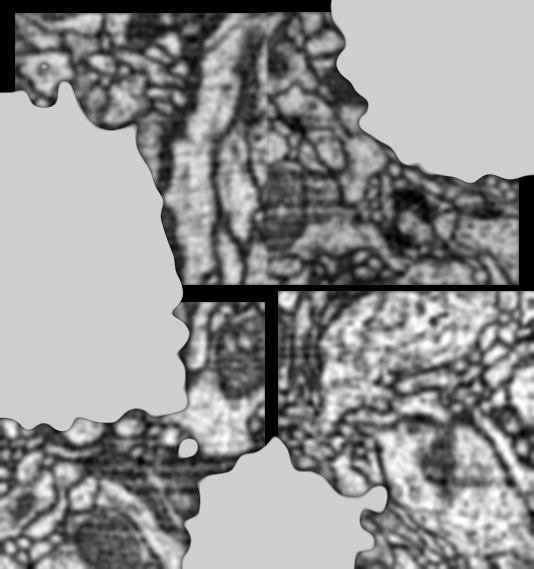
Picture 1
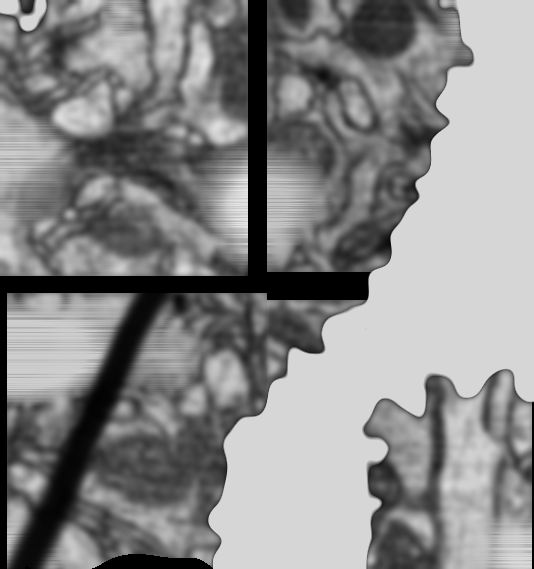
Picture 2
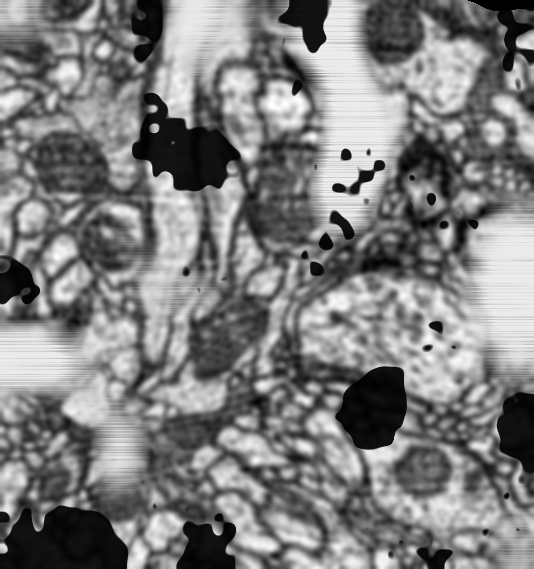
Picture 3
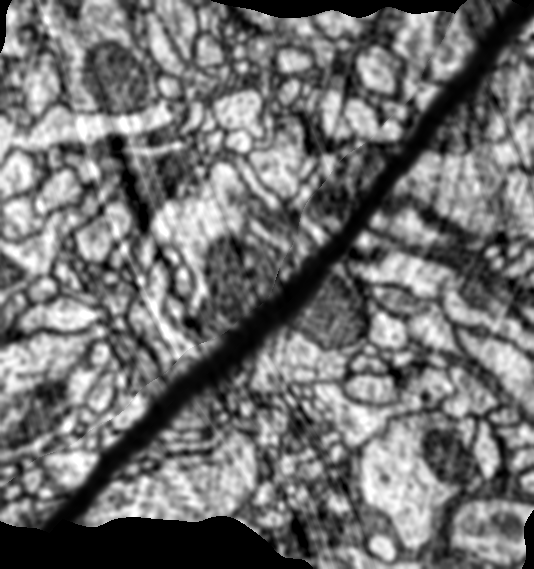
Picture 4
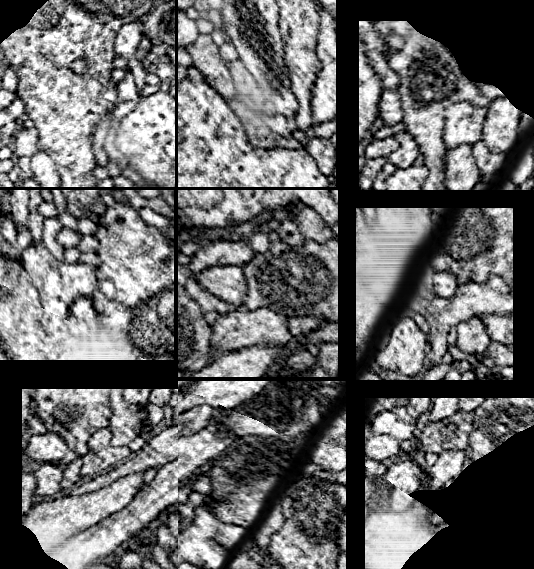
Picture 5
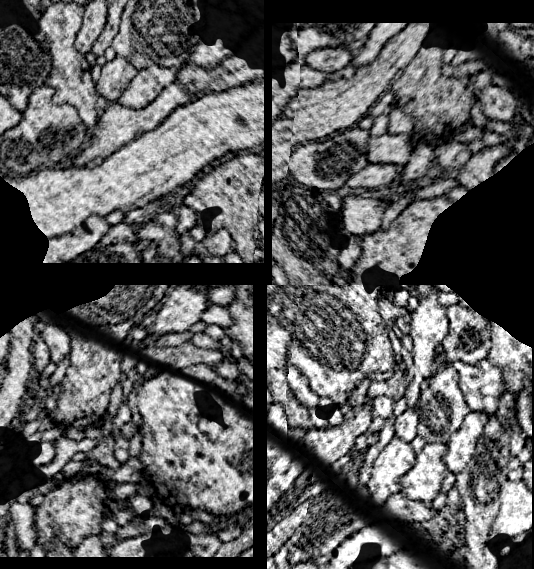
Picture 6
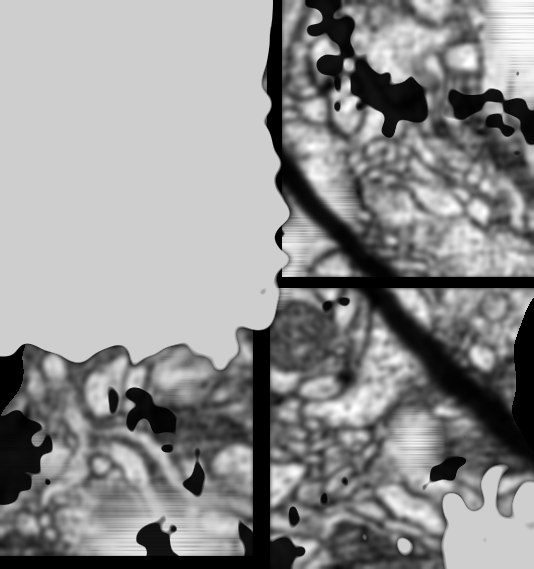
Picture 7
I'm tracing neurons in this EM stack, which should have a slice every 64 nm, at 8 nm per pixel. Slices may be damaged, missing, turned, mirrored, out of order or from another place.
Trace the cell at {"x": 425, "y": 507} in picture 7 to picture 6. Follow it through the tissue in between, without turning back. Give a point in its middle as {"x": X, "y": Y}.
{"x": 327, "y": 446}

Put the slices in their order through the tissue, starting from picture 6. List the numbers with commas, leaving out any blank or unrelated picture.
6, 2, 3, 1, 4, 5, 7

